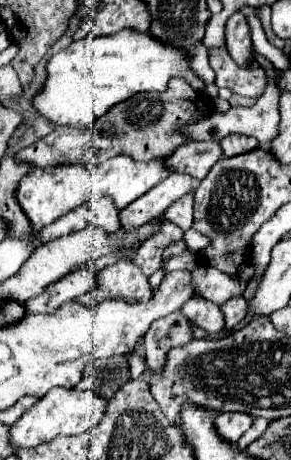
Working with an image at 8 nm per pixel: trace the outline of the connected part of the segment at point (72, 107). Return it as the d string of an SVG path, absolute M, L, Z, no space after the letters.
M120 31L106 37L84 37L72 41L64 51L52 55L46 65L48 79L44 91L34 99L36 109L56 125L88 127L112 105L142 93L166 91L170 79L178 77L190 83L196 91L204 91L206 83L192 69L190 51L168 47L150 33Z

